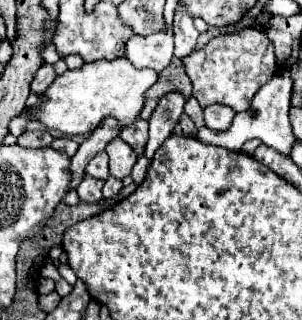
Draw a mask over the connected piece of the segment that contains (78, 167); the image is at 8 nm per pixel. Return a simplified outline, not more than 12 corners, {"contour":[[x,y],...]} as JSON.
{"contour":[[113,118],[91,132],[71,158],[75,190],[85,178],[85,166],[119,134]]}

